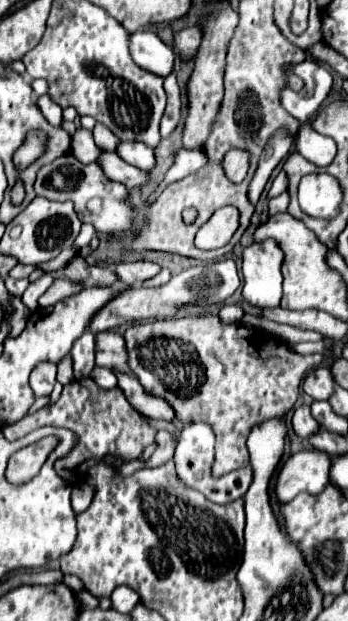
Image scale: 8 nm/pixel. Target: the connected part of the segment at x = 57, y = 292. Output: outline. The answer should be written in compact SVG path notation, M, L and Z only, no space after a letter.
M55 279L53 285L39 299L39 307L49 307L49 305L53 305L53 301L59 301L59 299L65 299L65 297L77 293L77 289L81 289L81 285L75 285L65 279Z

